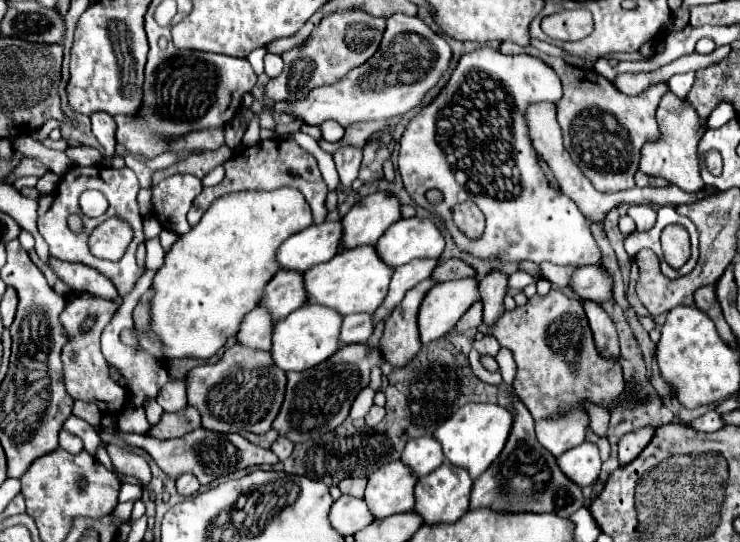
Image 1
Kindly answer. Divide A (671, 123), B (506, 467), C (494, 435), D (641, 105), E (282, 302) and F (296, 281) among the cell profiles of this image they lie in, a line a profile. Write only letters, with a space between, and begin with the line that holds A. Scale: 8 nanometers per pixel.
A
B
C
D
E F

